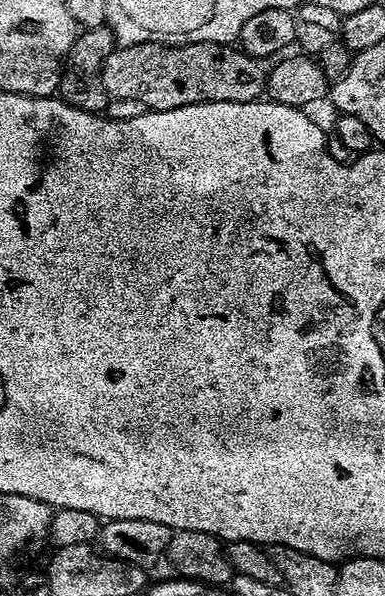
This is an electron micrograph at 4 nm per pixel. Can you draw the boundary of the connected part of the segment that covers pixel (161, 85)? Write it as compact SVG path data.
M129 43L116 46L105 57L101 81L112 99L130 97L153 111L181 109L181 105L202 103L254 103L267 90L268 68L230 43Z

